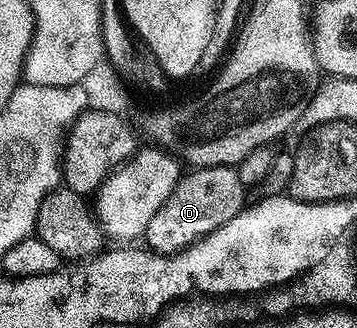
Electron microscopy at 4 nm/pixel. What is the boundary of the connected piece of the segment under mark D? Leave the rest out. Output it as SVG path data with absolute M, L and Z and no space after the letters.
M202 166L187 171L176 182L166 204L154 212L146 228L143 241L147 249L158 254L179 254L187 246L192 246L199 238L222 228L246 205L246 188L234 166Z

